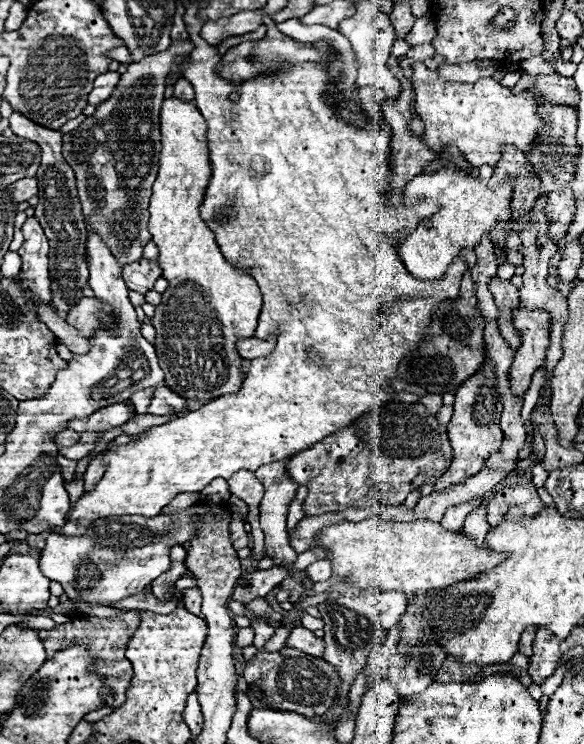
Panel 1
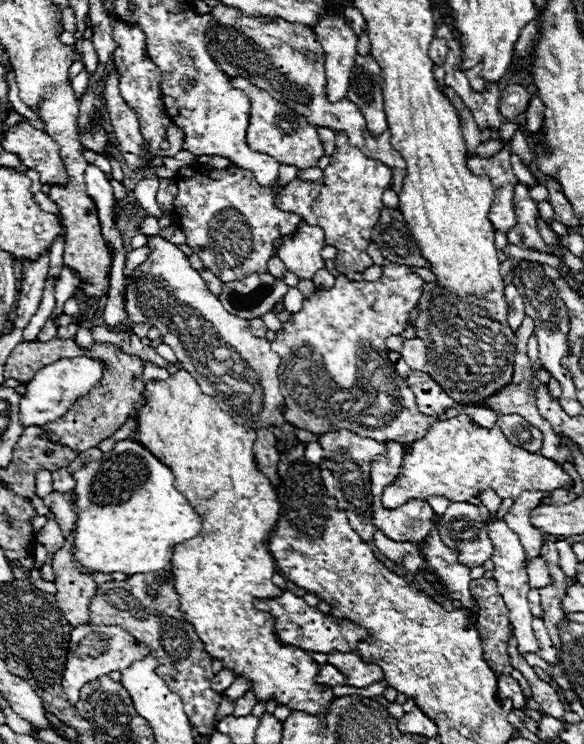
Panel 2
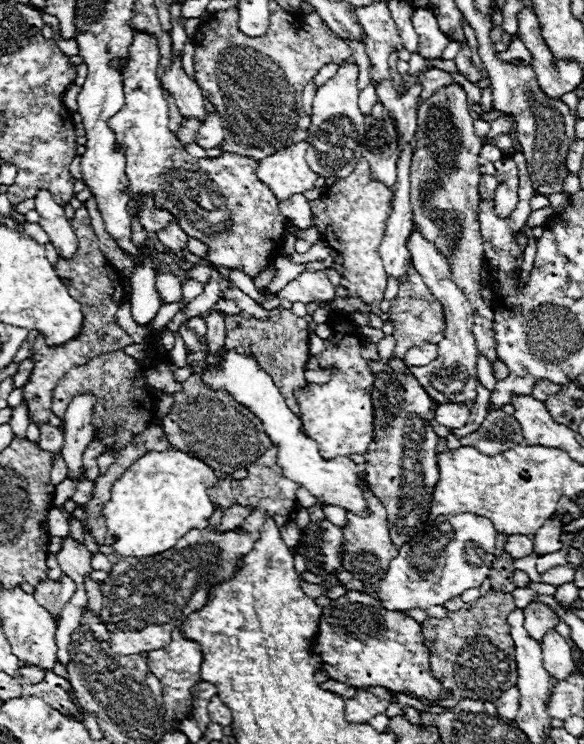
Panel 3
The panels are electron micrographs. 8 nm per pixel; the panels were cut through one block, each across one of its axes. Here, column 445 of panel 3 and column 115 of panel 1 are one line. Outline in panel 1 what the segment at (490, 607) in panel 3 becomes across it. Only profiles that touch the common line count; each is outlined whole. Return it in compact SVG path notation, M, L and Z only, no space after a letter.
M130 610L118 618L96 618L96 616L74 616L64 624L56 624L50 630L38 630L38 638L44 642L48 658L54 656L54 652L70 646L70 644L84 644L88 646L92 658L96 660L96 672L106 678L106 690L104 690L104 700L106 706L120 708L126 700L126 690L132 682L132 664L126 660L124 650L128 646L130 636L140 624L140 614L138 610Z

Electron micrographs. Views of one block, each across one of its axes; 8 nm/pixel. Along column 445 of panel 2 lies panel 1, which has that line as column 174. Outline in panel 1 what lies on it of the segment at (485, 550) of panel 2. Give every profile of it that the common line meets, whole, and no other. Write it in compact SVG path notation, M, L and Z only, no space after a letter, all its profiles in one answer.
M198 502L196 506L190 506L190 508L186 508L186 510L180 510L180 512L166 512L166 514L158 514L158 516L154 516L154 518L142 518L142 516L108 516L108 518L98 518L98 520L94 520L90 526L88 526L88 530L82 534L82 536L62 536L62 534L50 534L48 538L46 538L46 546L42 548L42 558L40 558L40 572L46 576L46 578L50 578L50 580L54 580L54 582L60 582L62 586L64 586L64 594L68 596L68 600L72 600L72 602L88 602L88 604L100 604L100 606L106 606L106 604L110 604L110 602L120 602L120 600L124 600L124 598L128 598L128 596L134 596L134 594L140 594L142 590L144 590L144 586L148 586L154 578L158 578L168 566L170 566L170 558L168 558L168 548L170 546L174 546L174 544L186 544L192 536L194 536L194 530L196 530L196 526L192 524L194 522L194 514L204 514L206 512L206 508L208 508L208 502Z

